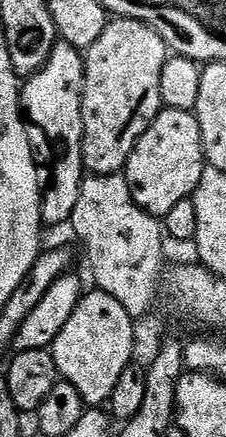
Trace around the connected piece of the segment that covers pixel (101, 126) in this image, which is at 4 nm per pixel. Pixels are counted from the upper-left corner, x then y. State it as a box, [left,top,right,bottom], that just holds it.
[81,17,167,174]

